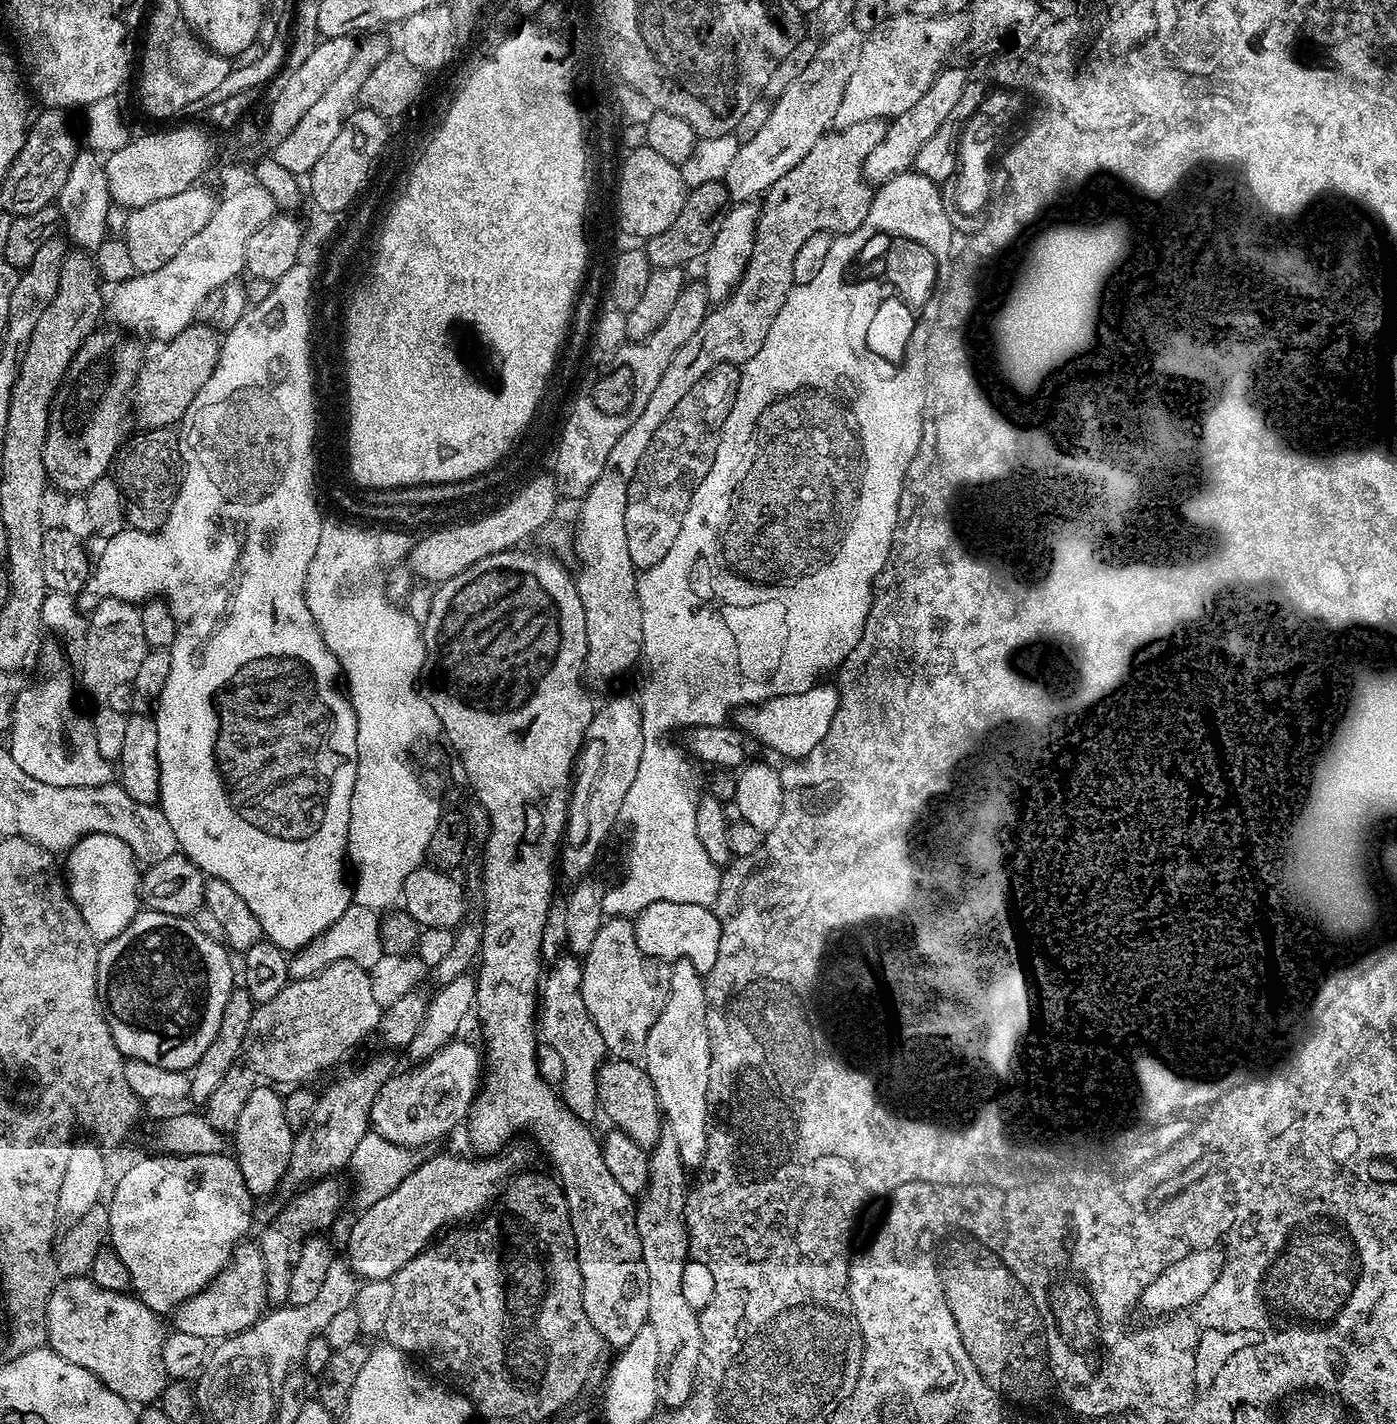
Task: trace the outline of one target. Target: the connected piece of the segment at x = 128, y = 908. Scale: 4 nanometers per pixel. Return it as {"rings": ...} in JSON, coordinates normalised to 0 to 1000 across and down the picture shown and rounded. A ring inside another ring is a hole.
{"rings":[[[68,584],[59,587],[52,596],[49,596],[47,603],[49,603],[49,612],[47,610],[49,628],[56,636],[64,656],[70,662],[84,659],[84,656],[87,656],[87,653],[93,650],[93,647],[102,638],[100,629],[102,612],[93,594],[90,594],[87,588]]]}

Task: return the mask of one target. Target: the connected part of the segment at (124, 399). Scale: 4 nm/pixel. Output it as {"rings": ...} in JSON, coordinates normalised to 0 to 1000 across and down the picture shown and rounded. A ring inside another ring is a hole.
{"rings":[[[69,232],[61,237],[46,267],[44,268],[40,278],[37,280],[37,287],[34,291],[34,304],[30,316],[30,324],[35,338],[48,347],[61,346],[64,341],[67,341],[67,338],[70,338],[70,336],[78,334],[77,328],[79,327],[80,322],[82,322],[82,326],[92,305],[92,292],[93,295],[96,289],[94,274],[97,272],[97,263],[99,263],[100,256],[105,252],[105,247],[100,245],[99,239],[94,239],[95,237],[94,235],[86,232],[82,232]]]}

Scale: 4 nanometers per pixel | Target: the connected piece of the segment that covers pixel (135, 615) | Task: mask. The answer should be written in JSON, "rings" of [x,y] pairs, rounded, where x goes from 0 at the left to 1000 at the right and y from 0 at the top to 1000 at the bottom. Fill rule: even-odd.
{"rings":[[[74,419],[69,421],[69,427],[62,433],[62,441],[63,438],[63,445],[60,447],[60,470],[56,475],[56,480],[60,482],[60,486],[69,493],[77,492],[81,484],[84,484],[87,480],[94,480],[96,473],[99,473],[99,467],[102,462],[107,457],[105,451],[105,445],[102,445],[102,434],[100,433],[100,427],[94,424],[92,421],[85,421],[84,419]]]}

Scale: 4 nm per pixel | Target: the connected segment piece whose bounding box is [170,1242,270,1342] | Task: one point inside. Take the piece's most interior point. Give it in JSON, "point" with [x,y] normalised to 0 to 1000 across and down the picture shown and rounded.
{"point":[169,912]}

